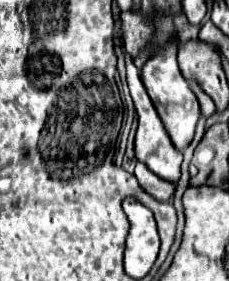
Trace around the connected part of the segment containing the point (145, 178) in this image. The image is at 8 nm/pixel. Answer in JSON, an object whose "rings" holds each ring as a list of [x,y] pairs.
{"rings":[[[142,162],[136,164],[136,178],[140,182],[140,186],[156,200],[160,202],[169,201],[175,192],[176,185],[174,183],[168,182],[162,178],[158,178],[156,174],[152,174]]]}

